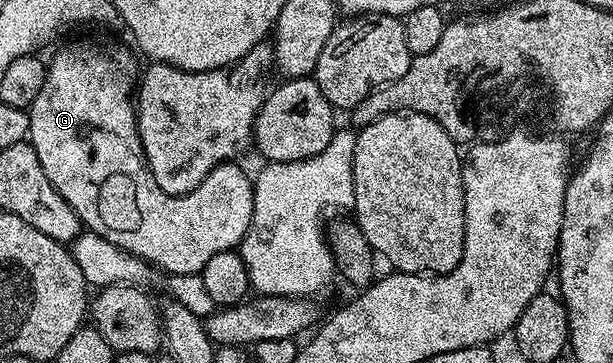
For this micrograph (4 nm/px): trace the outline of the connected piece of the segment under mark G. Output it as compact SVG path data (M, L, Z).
M72 45L69 49L58 50L53 55L52 61L47 62L46 83L42 83L42 91L38 95L38 99L34 99L31 109L28 110L28 118L30 119L28 136L34 151L38 155L38 163L42 163L42 171L46 171L46 179L50 179L50 183L56 188L58 195L62 195L62 199L66 199L66 203L70 203L70 207L78 215L81 226L87 232L97 233L102 239L117 245L119 249L124 249L127 253L134 254L135 257L141 257L142 260L148 262L157 270L165 269L165 274L200 274L206 267L206 263L210 263L210 259L214 259L214 255L218 255L227 249L235 250L246 235L254 211L253 178L251 176L248 178L244 174L244 169L240 166L240 163L225 163L214 167L210 171L210 175L206 175L206 179L202 179L202 183L198 187L194 187L194 191L190 191L181 197L166 195L166 191L162 191L162 187L158 187L158 183L154 183L154 175L148 169L144 160L144 148L140 142L140 133L136 129L136 107L134 104L134 82L138 77L136 61L124 49L114 50L112 57L108 57L106 50L95 49L92 45Z

